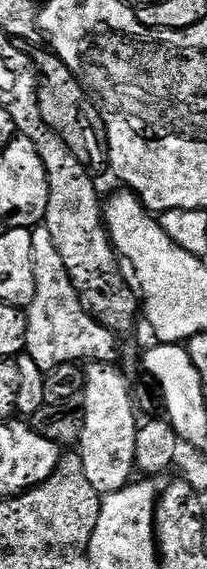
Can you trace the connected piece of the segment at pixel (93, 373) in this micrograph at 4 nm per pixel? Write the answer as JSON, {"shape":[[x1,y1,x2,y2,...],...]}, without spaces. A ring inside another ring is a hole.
{"shape":[[90,364,85,367,86,389,84,399,84,428,80,453,84,460,84,473,92,488,100,495,111,494,130,485,136,474,136,436,140,425,131,387,126,378,110,364]]}

